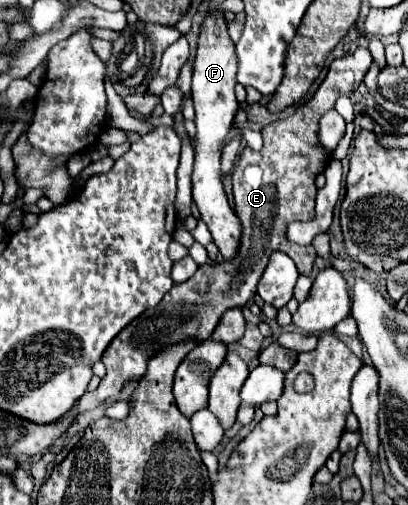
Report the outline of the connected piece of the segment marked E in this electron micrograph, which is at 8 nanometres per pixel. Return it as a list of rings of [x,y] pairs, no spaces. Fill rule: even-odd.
[[[361,47],[355,53],[335,59],[325,81],[309,103],[301,105],[295,115],[263,127],[261,135],[265,145],[261,151],[253,151],[249,147],[241,151],[241,157],[233,171],[235,213],[243,225],[243,237],[237,257],[233,261],[215,263],[213,267],[199,267],[189,281],[173,285],[171,293],[167,293],[155,309],[145,311],[141,317],[129,323],[105,349],[101,361],[105,363],[107,373],[93,393],[85,393],[83,399],[79,399],[77,413],[103,405],[105,399],[119,393],[127,381],[141,379],[147,369],[147,359],[163,347],[179,343],[183,339],[209,339],[227,309],[243,307],[255,295],[257,281],[267,267],[267,259],[273,251],[287,253],[295,261],[301,275],[311,273],[311,255],[313,261],[317,257],[315,247],[291,243],[287,239],[287,225],[293,221],[311,221],[315,217],[315,177],[317,173],[323,173],[329,159],[333,159],[333,155],[319,145],[319,119],[325,111],[335,107],[335,101],[341,95],[351,97],[355,93],[371,63],[371,53]]]

